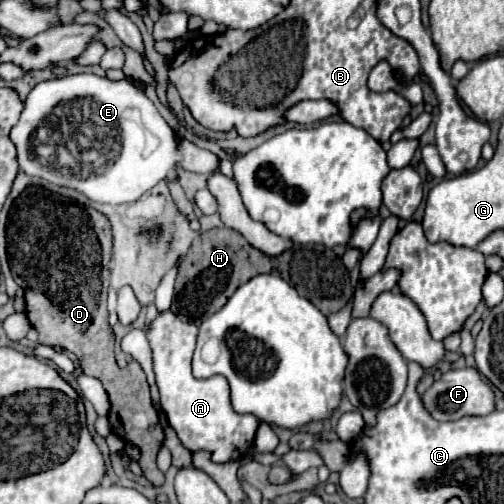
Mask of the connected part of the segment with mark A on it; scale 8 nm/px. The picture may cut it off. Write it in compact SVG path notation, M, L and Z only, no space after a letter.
M172 310L158 312L156 318L144 328L152 348L152 364L156 384L160 390L160 406L168 416L170 426L176 430L182 444L190 450L212 452L214 462L242 460L254 440L260 420L252 414L238 414L230 402L230 388L224 376L210 380L196 380L192 376L192 354L196 348L198 328L190 322L182 322Z

